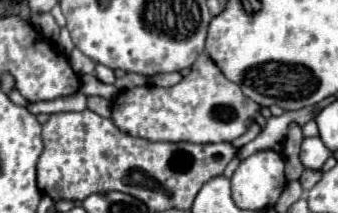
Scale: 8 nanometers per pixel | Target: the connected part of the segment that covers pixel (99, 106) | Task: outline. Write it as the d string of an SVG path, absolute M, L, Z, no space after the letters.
M90 96L88 98L88 108L104 118L110 116L110 102L106 98L98 98L98 96Z

